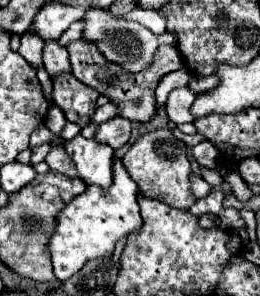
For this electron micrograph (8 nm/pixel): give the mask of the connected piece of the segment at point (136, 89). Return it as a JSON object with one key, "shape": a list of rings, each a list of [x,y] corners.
{"shape":[[[76,40],[72,44],[68,44],[68,52],[70,52],[70,62],[72,62],[72,74],[84,82],[86,86],[98,90],[102,96],[108,96],[110,102],[114,102],[120,110],[120,116],[128,118],[128,120],[136,120],[136,122],[150,122],[156,116],[156,102],[154,102],[154,90],[158,86],[158,82],[174,72],[182,68],[182,60],[180,54],[174,46],[160,46],[156,50],[154,56],[154,64],[152,68],[148,68],[144,74],[136,74],[136,76],[128,76],[122,72],[120,66],[116,64],[108,64],[108,60],[104,60],[104,56],[100,56],[100,52],[96,52],[94,44],[88,44],[86,40]]]}

